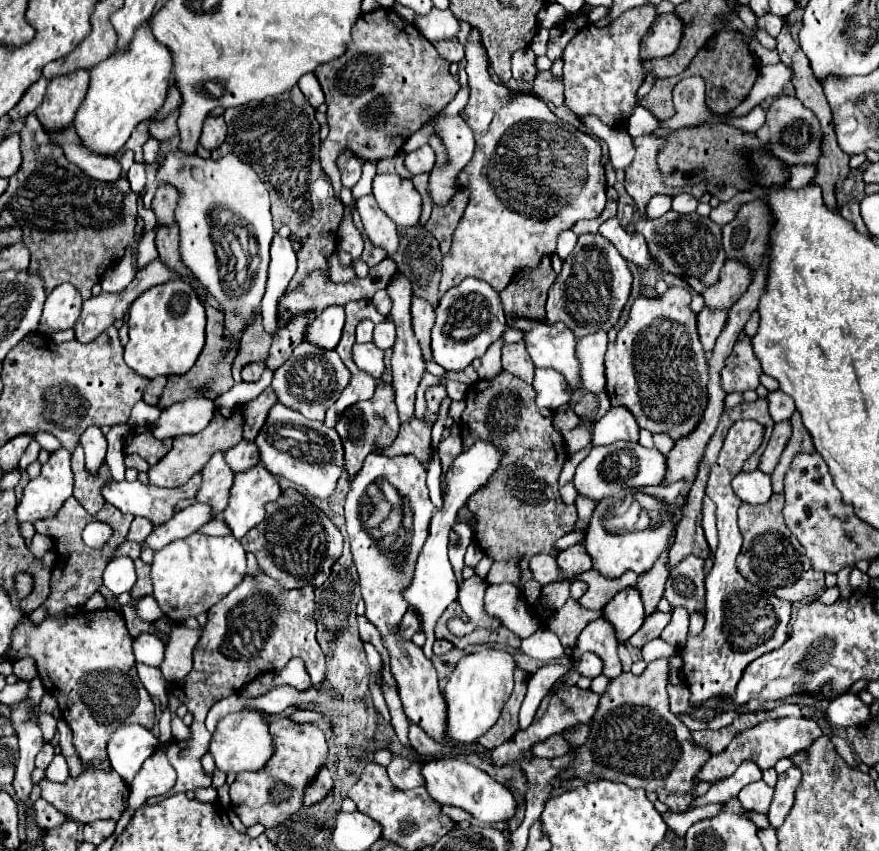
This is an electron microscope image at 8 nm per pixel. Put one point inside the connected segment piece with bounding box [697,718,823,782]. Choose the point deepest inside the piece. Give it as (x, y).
(766, 743)

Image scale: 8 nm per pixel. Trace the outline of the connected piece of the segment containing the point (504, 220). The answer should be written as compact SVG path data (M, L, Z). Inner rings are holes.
M471 28L465 44L467 76L471 96L461 116L475 134L475 156L467 168L459 174L459 186L471 188L467 210L453 234L453 244L447 256L443 256L443 276L439 284L439 296L449 288L461 284L465 278L479 278L491 284L497 292L507 288L511 278L523 268L537 268L543 256L555 254L557 236L569 230L577 220L597 218L605 208L605 168L601 162L601 146L595 138L583 134L575 126L559 120L543 100L513 92L499 86L489 76L487 52L481 44L481 34Z

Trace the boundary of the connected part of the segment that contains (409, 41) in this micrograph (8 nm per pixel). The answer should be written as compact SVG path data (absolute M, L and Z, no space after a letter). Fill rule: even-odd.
M377 8L361 14L351 30L351 42L343 56L317 66L313 74L329 106L329 136L321 142L319 162L337 196L341 180L335 168L335 156L343 148L351 148L361 160L393 158L403 142L419 130L423 122L421 112L441 112L459 90L459 78L449 72L449 62L393 8Z

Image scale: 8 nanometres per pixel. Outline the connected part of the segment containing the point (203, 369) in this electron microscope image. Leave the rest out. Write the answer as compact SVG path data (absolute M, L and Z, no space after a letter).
M199 294L199 298L201 298L201 302L203 302L203 306L207 310L207 338L205 338L205 346L203 346L195 366L187 374L183 374L183 376L169 376L167 378L167 386L163 388L163 392L159 396L159 402L157 402L159 408L167 408L167 406L171 406L175 402L183 402L187 398L197 398L201 390L207 390L207 392L203 392L205 398L215 400L219 394L227 392L233 386L231 366L233 366L233 360L235 360L237 352L239 352L239 344L225 340L225 336L223 336L223 314L217 312L215 308L211 308L203 294Z

